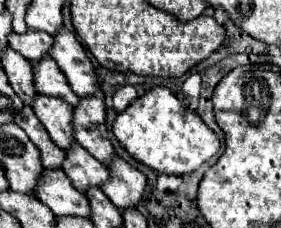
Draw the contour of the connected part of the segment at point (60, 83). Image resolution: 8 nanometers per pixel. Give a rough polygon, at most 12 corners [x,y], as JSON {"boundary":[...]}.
{"boundary":[[56,61],[34,65],[36,91],[74,107],[80,97],[68,87]]}

